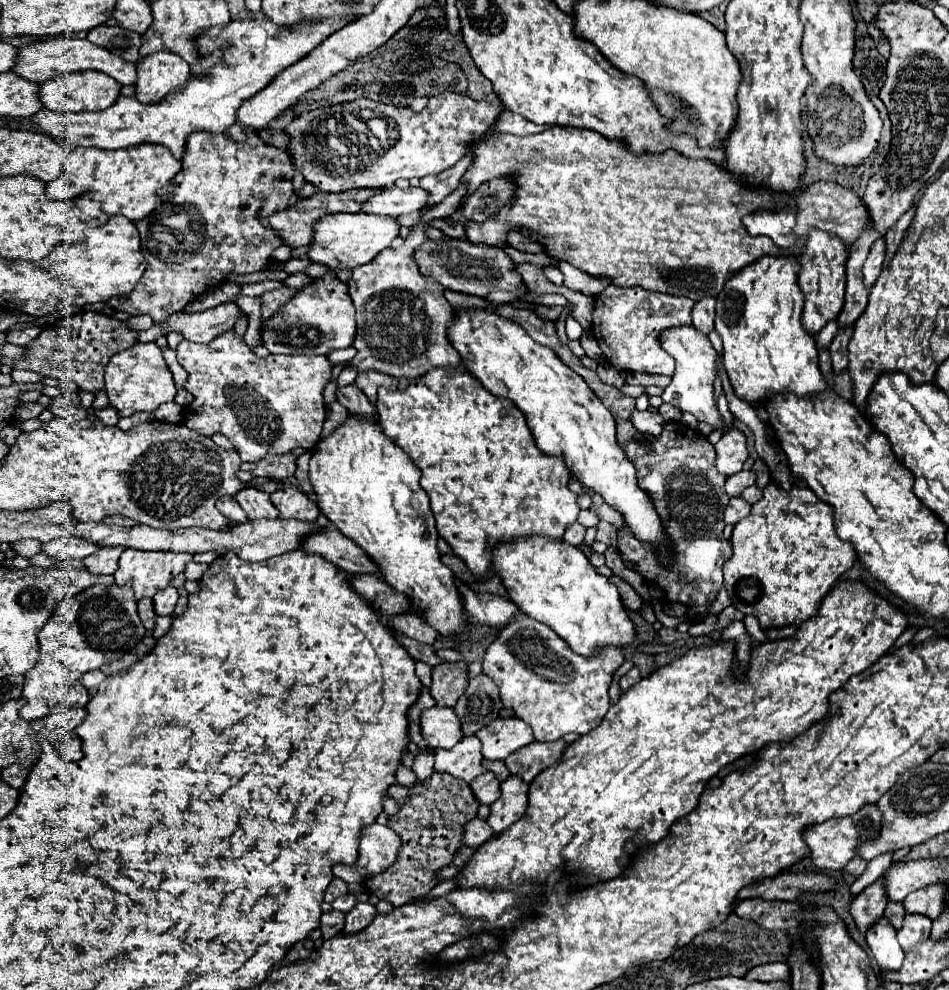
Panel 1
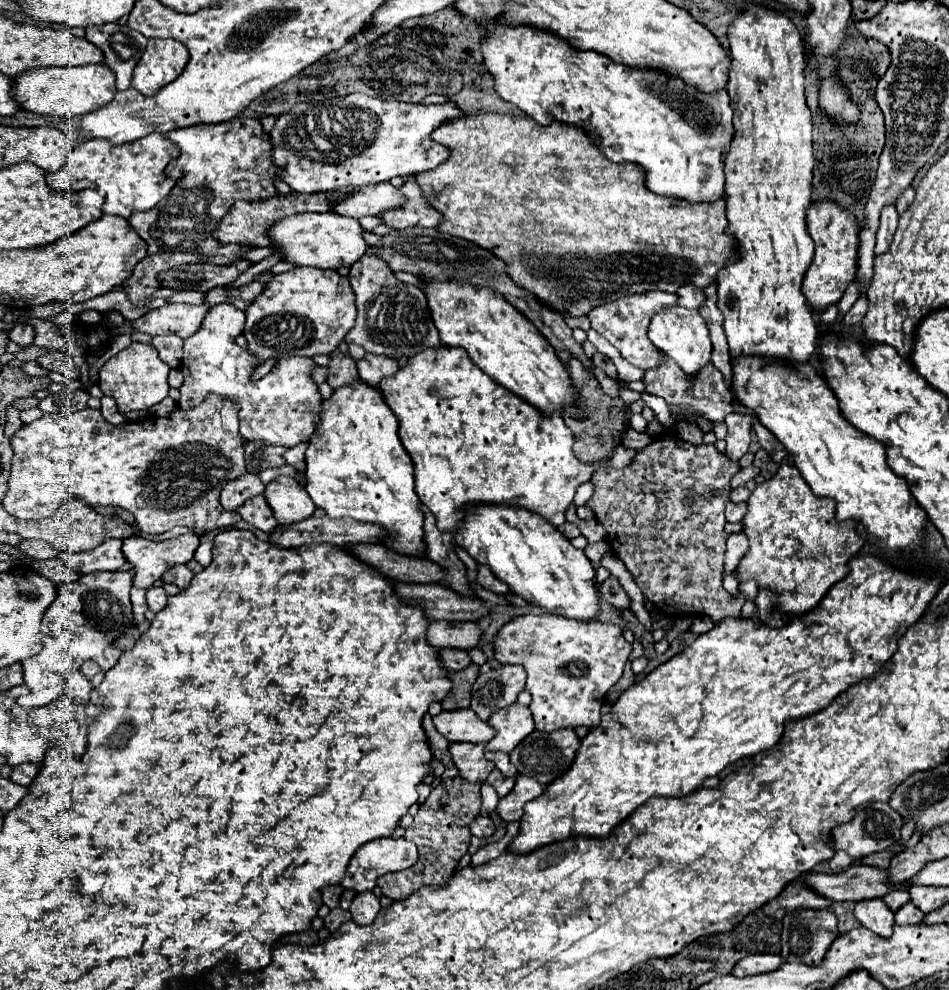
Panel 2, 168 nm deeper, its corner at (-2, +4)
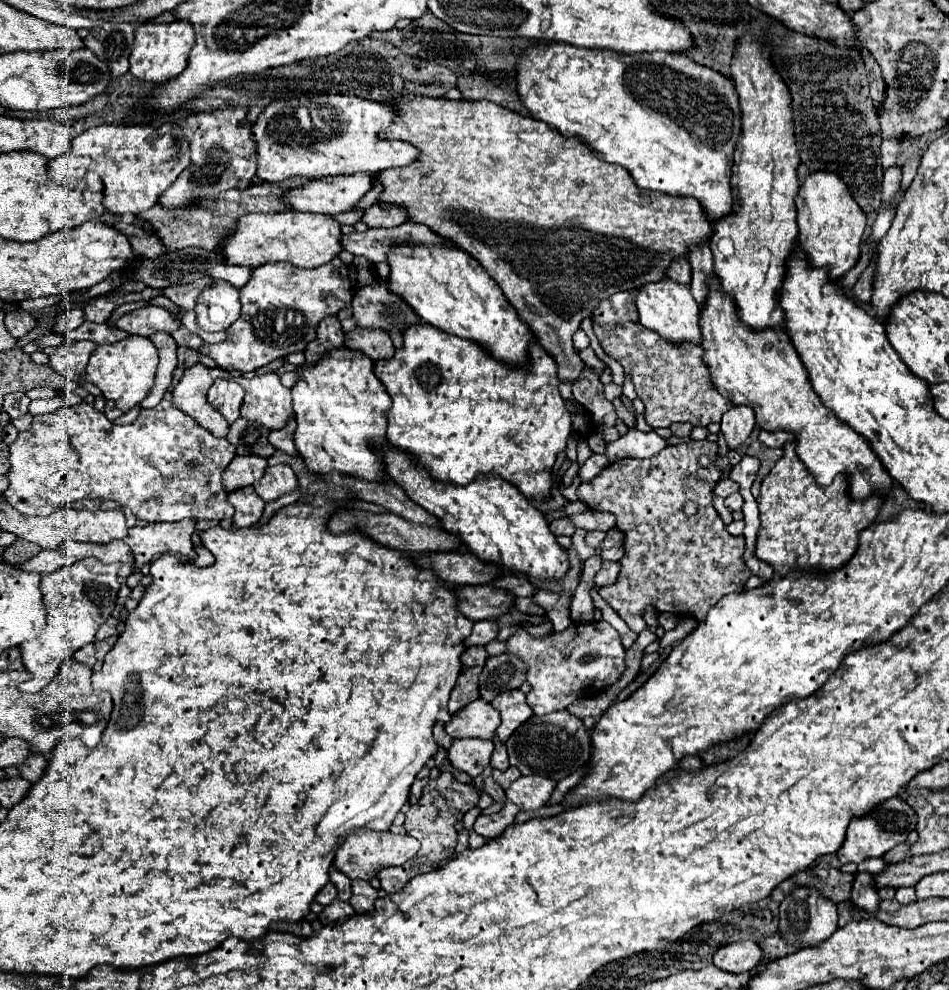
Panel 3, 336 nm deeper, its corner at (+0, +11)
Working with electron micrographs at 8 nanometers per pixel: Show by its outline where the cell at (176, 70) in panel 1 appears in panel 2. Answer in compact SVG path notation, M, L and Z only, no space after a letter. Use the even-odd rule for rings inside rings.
M152 38L140 62L134 68L132 86L144 96L156 94L166 84L174 82L188 62L188 50L178 40Z

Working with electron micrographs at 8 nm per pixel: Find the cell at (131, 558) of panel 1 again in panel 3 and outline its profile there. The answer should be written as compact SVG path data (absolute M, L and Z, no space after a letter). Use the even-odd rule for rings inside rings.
M184 519L180 523L150 523L146 527L132 527L124 543L134 553L134 569L140 571L146 563L162 553L196 559L196 553L192 549L192 533L192 519Z

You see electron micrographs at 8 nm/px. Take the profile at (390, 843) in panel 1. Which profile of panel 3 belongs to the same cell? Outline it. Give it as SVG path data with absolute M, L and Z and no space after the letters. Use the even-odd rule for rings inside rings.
M362 829L356 831L354 835L350 835L336 851L336 859L334 859L334 867L338 871L342 871L346 877L350 879L364 879L370 881L380 869L386 867L398 867L404 865L408 859L412 859L420 849L420 841L416 841L410 835L396 835L390 831L378 833L378 831L370 831L370 829Z

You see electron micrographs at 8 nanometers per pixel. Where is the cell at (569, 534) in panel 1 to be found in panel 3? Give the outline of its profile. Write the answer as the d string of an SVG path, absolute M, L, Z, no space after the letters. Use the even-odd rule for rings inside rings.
M562 517L562 519L556 519L556 521L550 523L550 531L554 535L568 535L568 537L572 537L574 531L576 531L576 527L574 527L574 523L572 523L570 517Z

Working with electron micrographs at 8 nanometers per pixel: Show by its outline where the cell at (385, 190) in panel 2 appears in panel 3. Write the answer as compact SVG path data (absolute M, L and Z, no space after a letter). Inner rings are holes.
M366 173L336 175L312 179L284 193L284 203L292 211L336 215L354 209L354 205L370 191L372 177Z

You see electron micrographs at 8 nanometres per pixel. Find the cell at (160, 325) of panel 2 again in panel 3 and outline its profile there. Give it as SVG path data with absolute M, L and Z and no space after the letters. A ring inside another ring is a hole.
M150 305L144 309L134 309L120 319L112 321L114 327L126 331L128 335L144 335L150 337L156 331L166 331L172 333L180 327L180 323L174 319L174 315L162 307Z

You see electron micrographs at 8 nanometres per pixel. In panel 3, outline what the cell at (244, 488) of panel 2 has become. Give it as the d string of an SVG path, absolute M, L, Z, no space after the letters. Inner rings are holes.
M236 455L232 463L226 467L222 475L222 483L226 491L234 491L246 485L252 485L254 481L262 479L264 471L268 467L268 461L258 455Z

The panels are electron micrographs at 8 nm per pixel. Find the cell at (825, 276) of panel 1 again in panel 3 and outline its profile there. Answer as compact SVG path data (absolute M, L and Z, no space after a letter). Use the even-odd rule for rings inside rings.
M814 171L810 173L796 195L798 211L798 241L802 243L814 267L826 267L832 279L840 279L852 269L860 257L862 233L866 229L866 215L852 199L846 183L836 173Z

